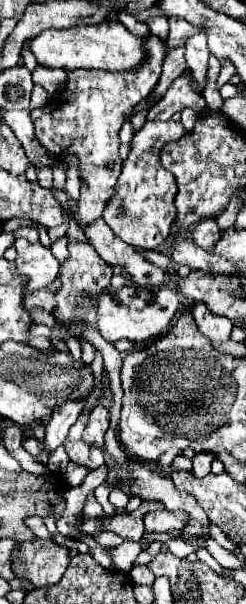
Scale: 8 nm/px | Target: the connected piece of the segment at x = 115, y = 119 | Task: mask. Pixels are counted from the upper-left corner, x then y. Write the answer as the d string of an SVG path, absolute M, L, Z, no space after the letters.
M171 18L169 36L157 38L149 36L145 42L145 50L149 50L149 62L141 66L141 70L133 70L133 74L109 74L105 70L73 70L67 74L67 88L49 100L47 106L31 110L31 120L35 126L35 138L53 154L75 154L81 162L81 176L87 180L87 188L81 190L77 200L77 210L71 214L79 228L83 230L89 222L101 218L101 212L107 200L115 194L113 188L121 174L121 158L119 158L119 128L125 118L131 114L133 106L151 94L155 88L161 62L169 50L183 46L185 38L201 32L199 28L187 24L181 18Z

